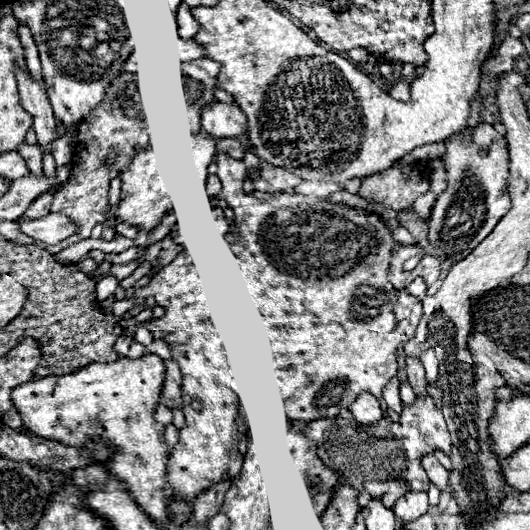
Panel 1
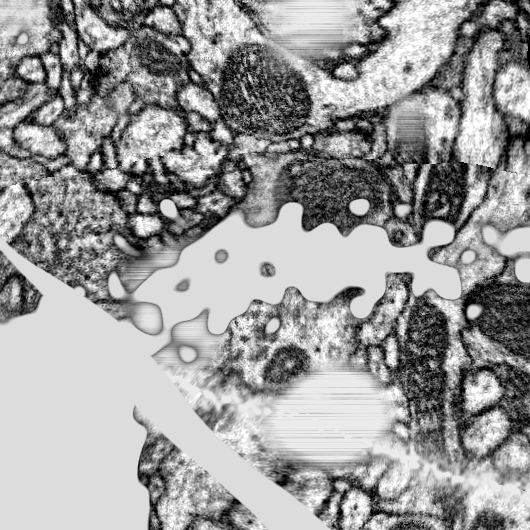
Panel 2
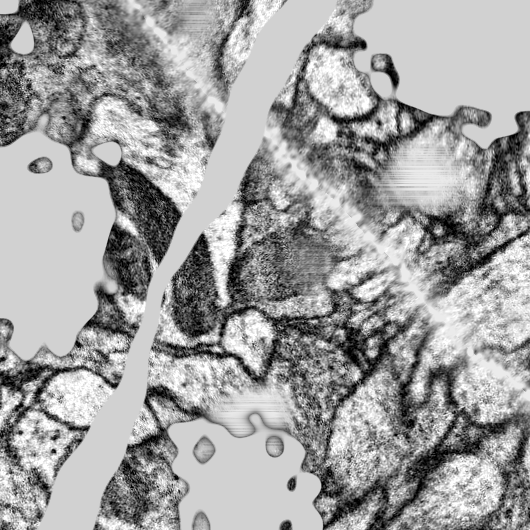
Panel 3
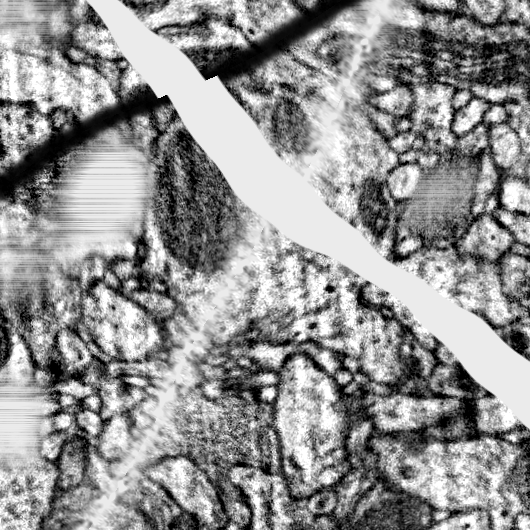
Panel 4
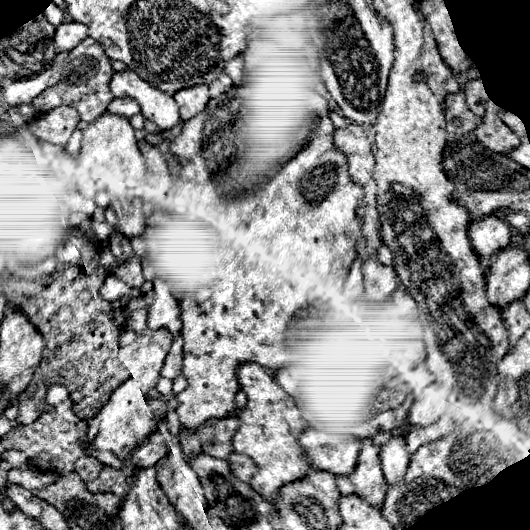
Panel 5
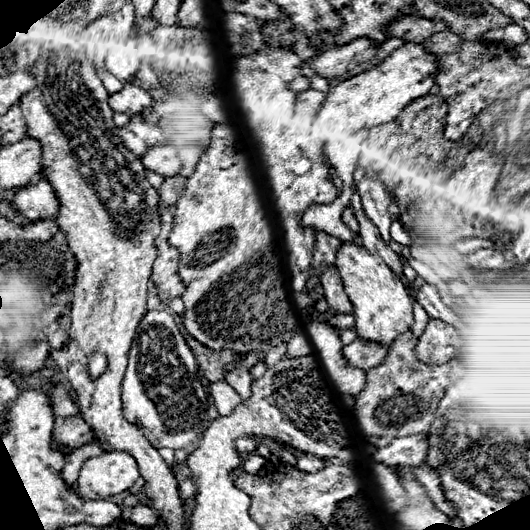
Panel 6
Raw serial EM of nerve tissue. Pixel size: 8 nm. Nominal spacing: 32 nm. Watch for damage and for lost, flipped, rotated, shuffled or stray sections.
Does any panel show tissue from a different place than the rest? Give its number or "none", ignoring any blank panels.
3

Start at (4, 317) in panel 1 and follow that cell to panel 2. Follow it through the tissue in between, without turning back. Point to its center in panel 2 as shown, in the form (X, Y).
(1, 222)

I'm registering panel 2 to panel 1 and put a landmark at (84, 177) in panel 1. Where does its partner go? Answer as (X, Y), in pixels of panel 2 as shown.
(95, 101)

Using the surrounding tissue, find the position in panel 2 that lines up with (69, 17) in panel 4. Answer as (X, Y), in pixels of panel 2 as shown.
(504, 20)

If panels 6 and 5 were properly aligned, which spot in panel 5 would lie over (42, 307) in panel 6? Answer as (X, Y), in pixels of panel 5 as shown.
(475, 132)

